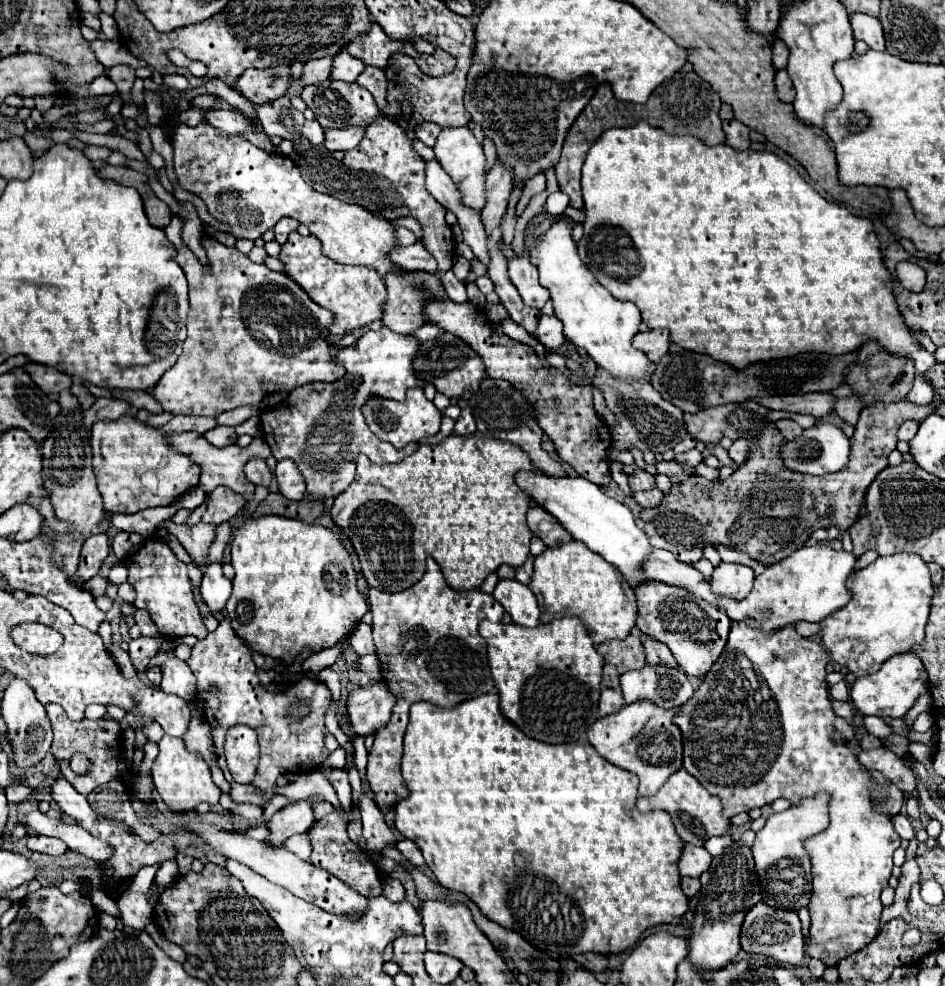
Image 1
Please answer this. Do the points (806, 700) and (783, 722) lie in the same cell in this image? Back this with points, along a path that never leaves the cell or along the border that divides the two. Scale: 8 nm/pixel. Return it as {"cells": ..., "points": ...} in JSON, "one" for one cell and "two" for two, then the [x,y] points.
{"cells":"one","points":[[791,707]]}

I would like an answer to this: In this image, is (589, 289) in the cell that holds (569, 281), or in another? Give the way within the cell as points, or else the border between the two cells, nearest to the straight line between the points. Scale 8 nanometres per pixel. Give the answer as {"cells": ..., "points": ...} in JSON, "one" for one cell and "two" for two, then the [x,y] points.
{"cells":"one","points":[[579,289]]}

